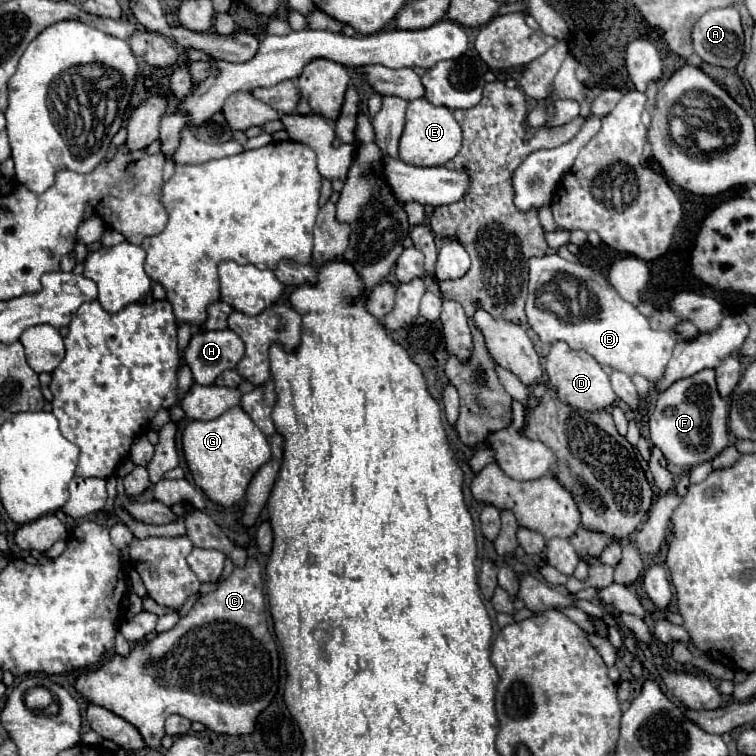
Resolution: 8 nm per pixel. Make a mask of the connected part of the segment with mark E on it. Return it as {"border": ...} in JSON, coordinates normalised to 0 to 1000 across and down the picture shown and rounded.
{"border":[[[565,131],[541,134],[538,160],[528,187],[528,210],[554,221],[581,221],[604,205],[610,197],[610,165],[591,142],[575,142]]]}

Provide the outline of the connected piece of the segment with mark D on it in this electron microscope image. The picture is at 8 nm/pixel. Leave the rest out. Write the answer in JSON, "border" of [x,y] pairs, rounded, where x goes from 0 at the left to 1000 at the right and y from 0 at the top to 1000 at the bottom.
{"border":[[[745,451],[729,456],[729,464],[721,475],[721,491],[726,499],[726,509],[737,515],[739,528],[753,533],[755,538],[771,544],[798,544],[806,541],[816,528],[813,517],[808,515],[806,496],[798,491],[798,485],[779,467],[753,462],[753,456]]]}

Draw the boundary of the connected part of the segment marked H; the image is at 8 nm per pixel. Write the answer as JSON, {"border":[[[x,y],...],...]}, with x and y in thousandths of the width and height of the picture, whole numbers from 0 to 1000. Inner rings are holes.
{"border":[[[306,435],[261,438],[253,446],[242,475],[250,483],[258,507],[282,509],[295,491],[313,485],[321,467],[324,456]]]}

